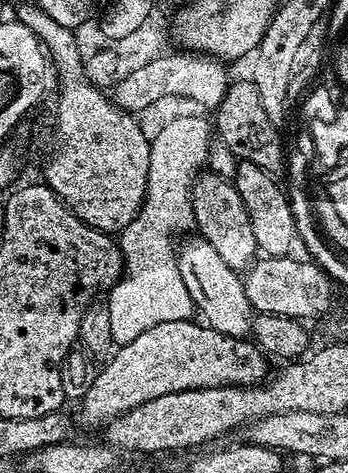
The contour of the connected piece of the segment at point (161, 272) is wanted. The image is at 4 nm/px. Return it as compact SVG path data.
M178 115L175 119L170 119L158 132L153 132L150 140L150 156L148 157L148 185L146 192L142 198L140 209L136 213L136 217L132 217L132 221L122 230L117 236L116 242L119 249L122 250L122 276L119 277L117 283L110 288L108 294L105 296L104 302L108 309L108 322L112 325L112 337L115 344L121 345L128 341L136 341L136 337L140 337L140 333L144 333L144 329L152 329L152 325L160 325L164 321L184 321L185 319L194 319L196 315L196 308L192 297L189 296L188 288L184 285L184 280L180 277L180 269L177 268L178 252L176 250L176 242L174 238L177 237L181 231L186 231L195 226L194 210L192 209L192 201L190 200L190 191L194 188L194 180L198 178L200 169L206 167L206 158L208 157L208 145L212 138L212 123L209 118L206 119L202 115Z

